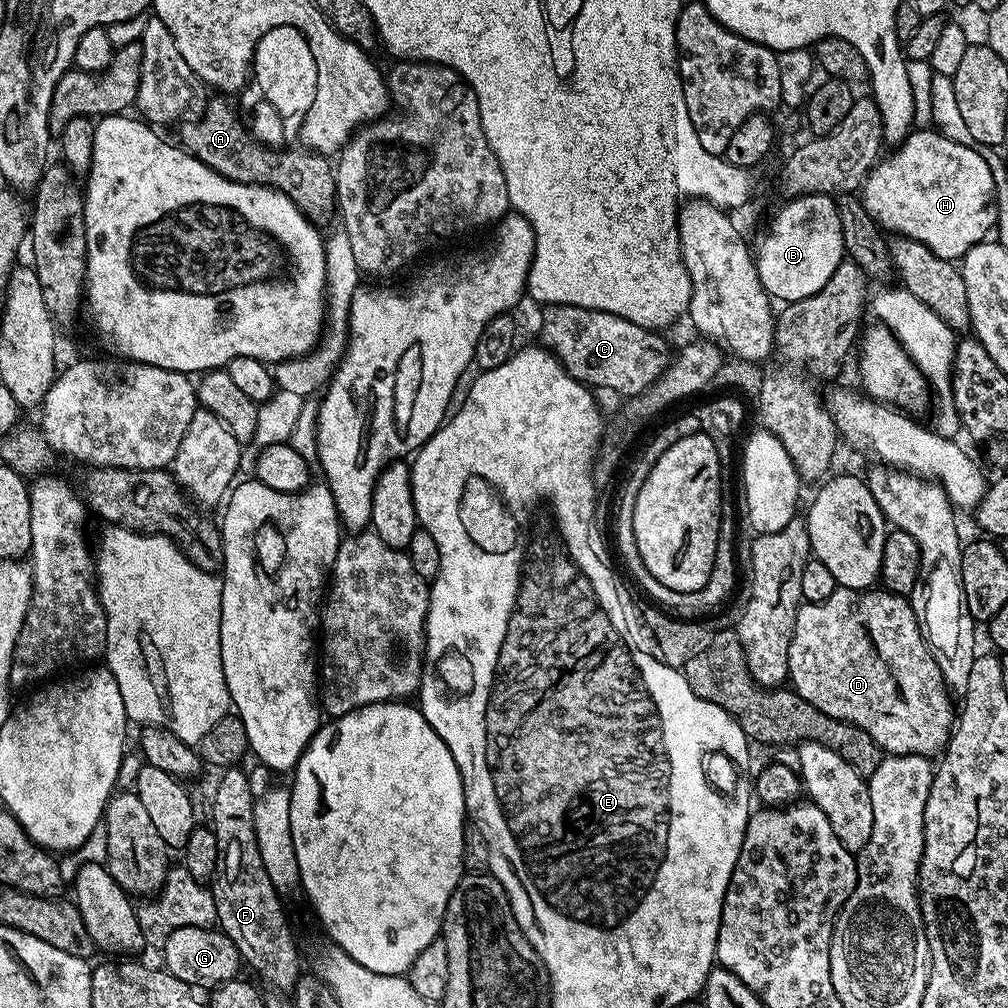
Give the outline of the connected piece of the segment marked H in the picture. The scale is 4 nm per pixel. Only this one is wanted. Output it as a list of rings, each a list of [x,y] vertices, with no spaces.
[[[913,130],[909,132],[905,140],[901,140],[889,152],[892,153],[888,157],[885,155],[883,159],[873,165],[858,192],[860,203],[863,204],[866,211],[871,214],[873,220],[876,221],[885,233],[905,236],[911,240],[922,242],[922,246],[926,246],[938,258],[953,262],[963,261],[964,256],[974,245],[985,243],[993,235],[996,226],[996,187],[994,186],[994,178],[990,174],[988,156],[983,151],[977,150],[972,144],[959,144],[958,142],[954,142],[935,130],[929,130],[929,132]]]

